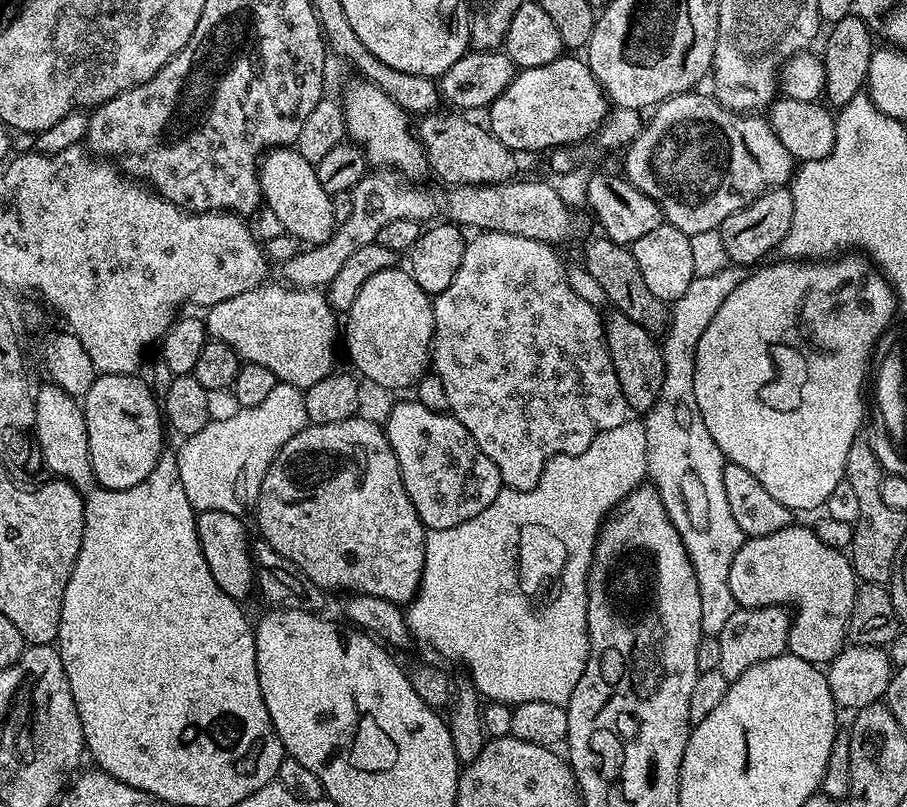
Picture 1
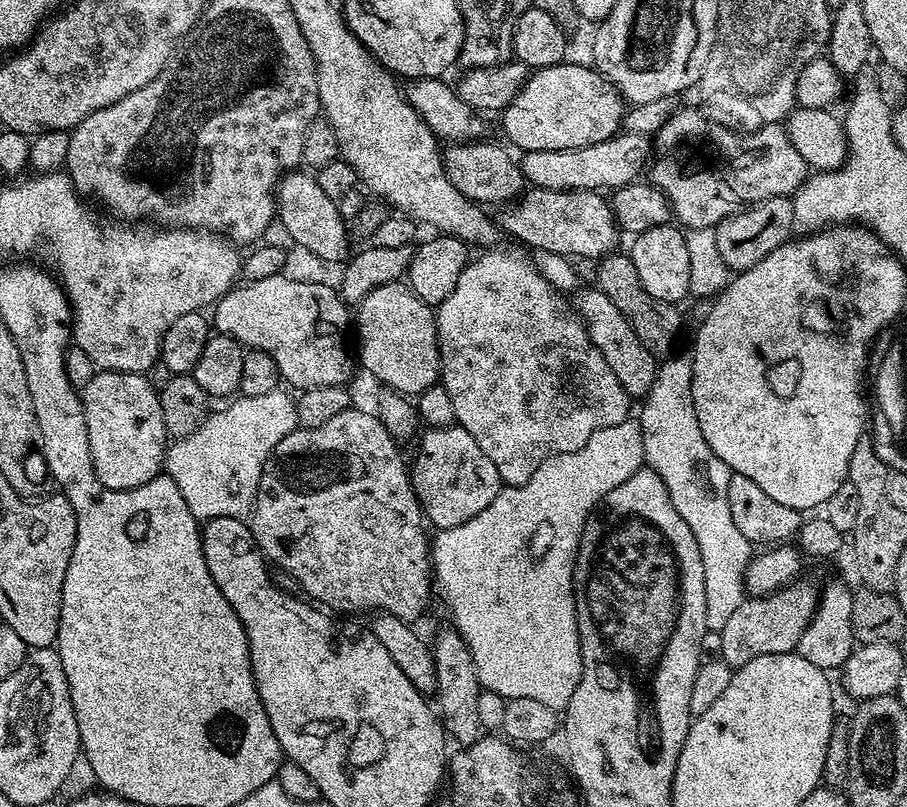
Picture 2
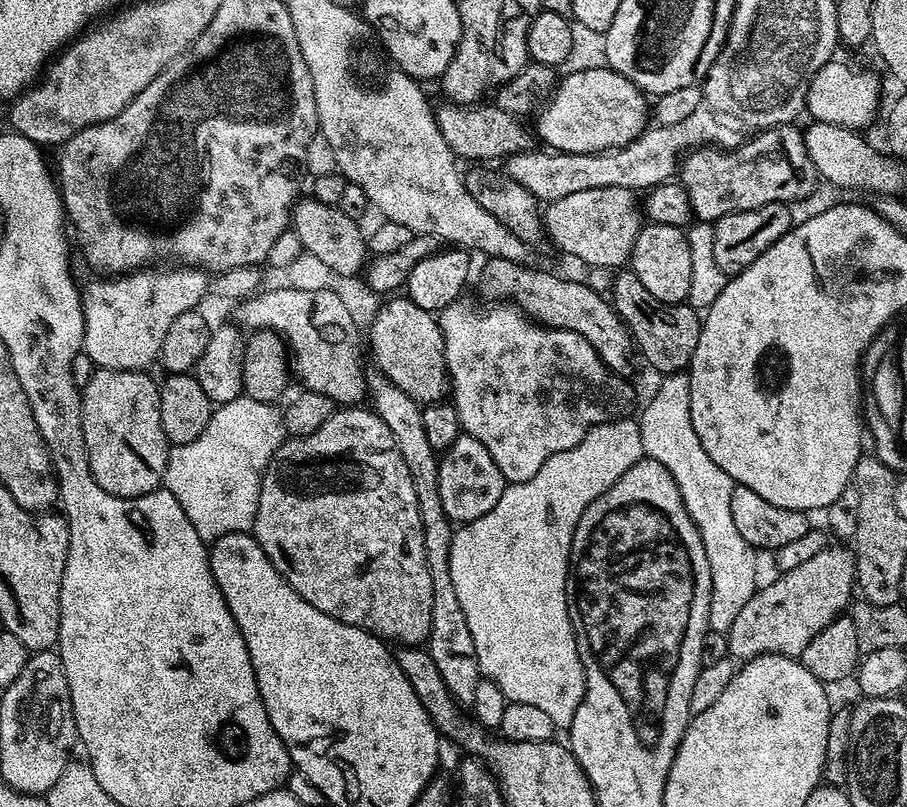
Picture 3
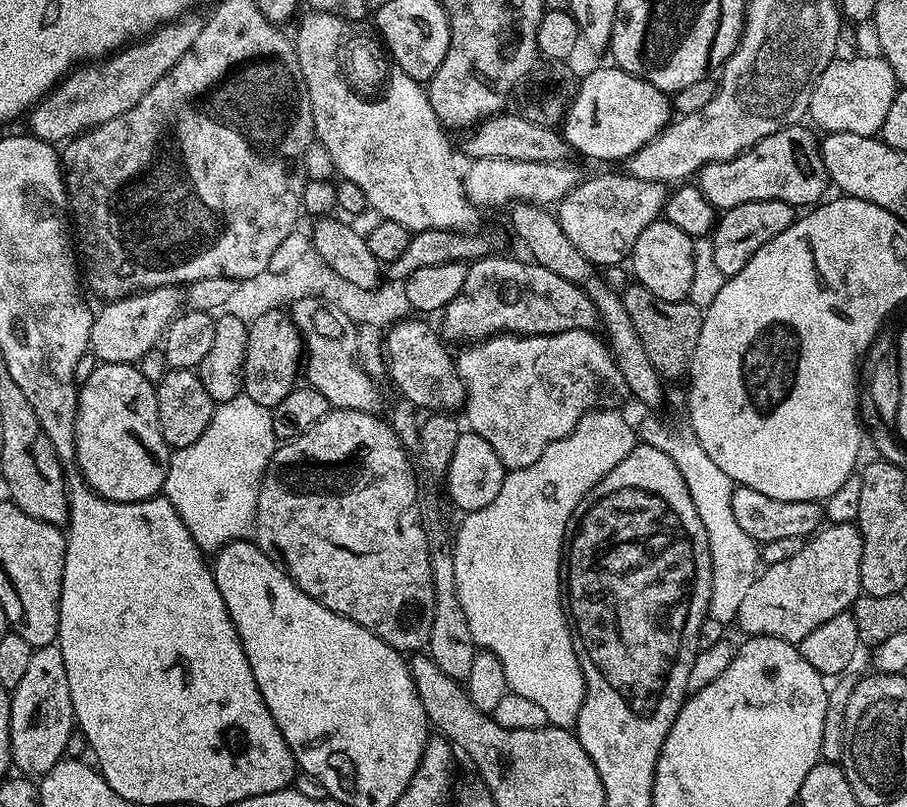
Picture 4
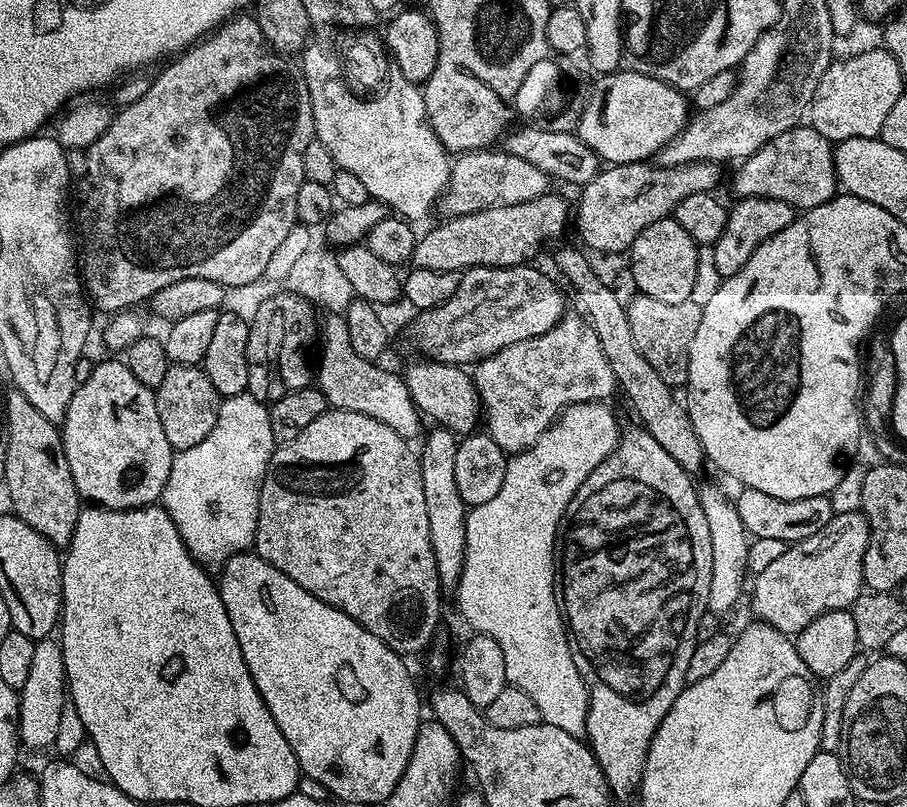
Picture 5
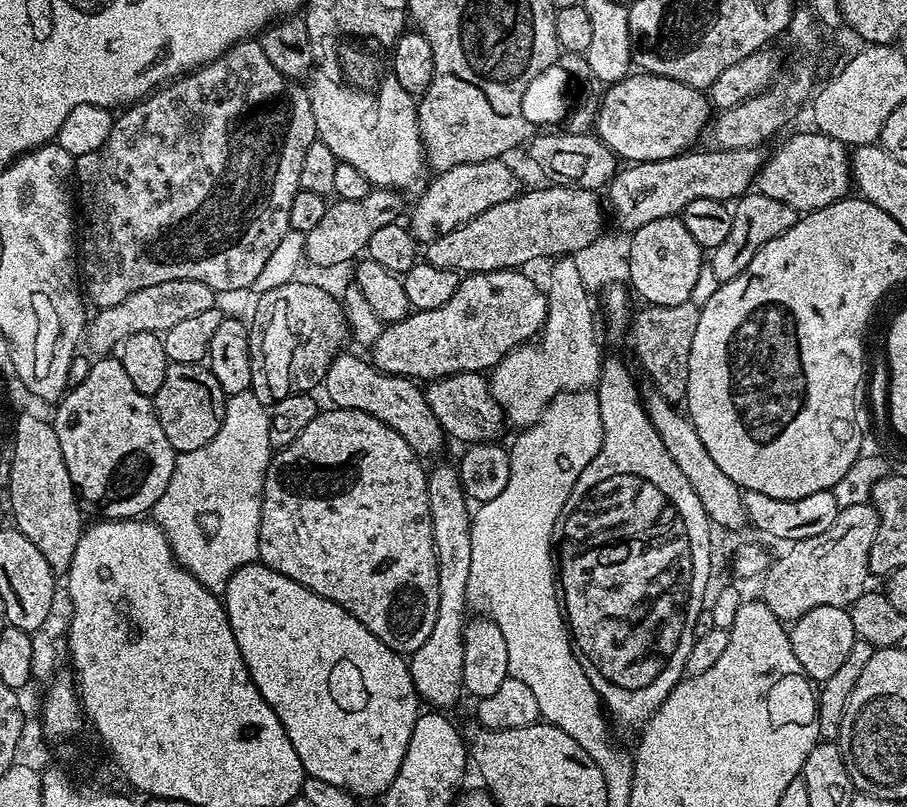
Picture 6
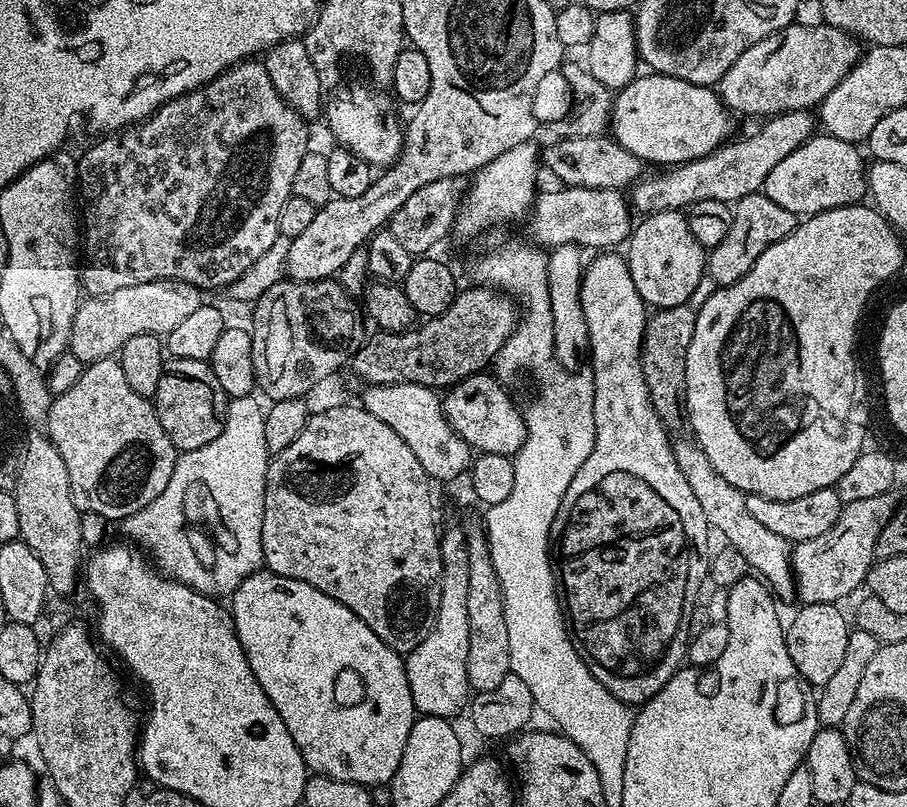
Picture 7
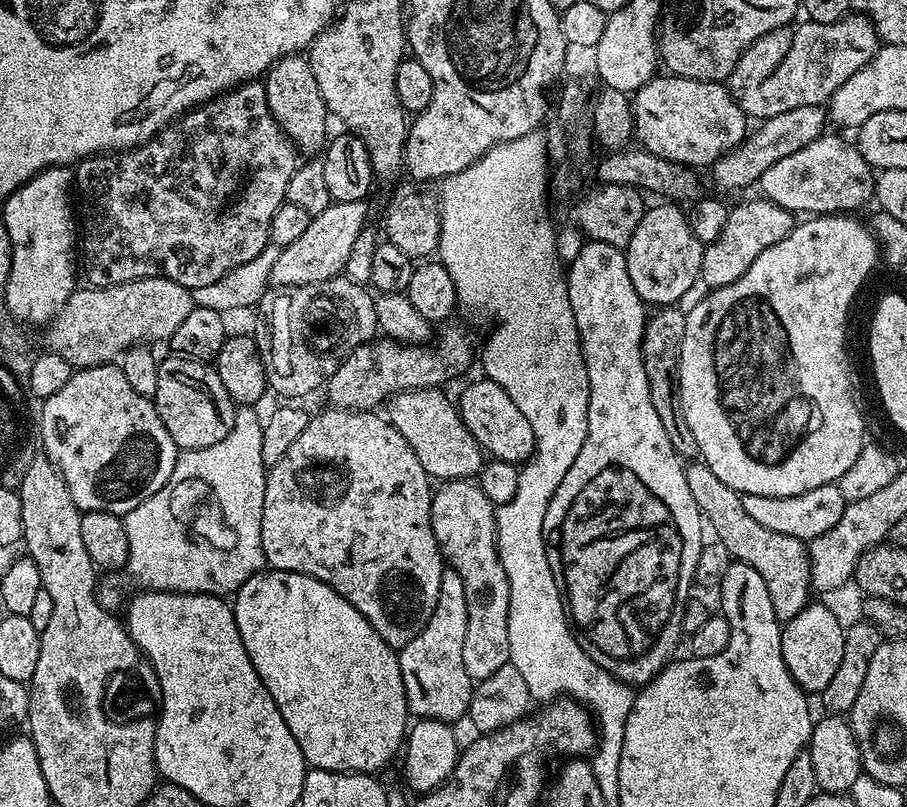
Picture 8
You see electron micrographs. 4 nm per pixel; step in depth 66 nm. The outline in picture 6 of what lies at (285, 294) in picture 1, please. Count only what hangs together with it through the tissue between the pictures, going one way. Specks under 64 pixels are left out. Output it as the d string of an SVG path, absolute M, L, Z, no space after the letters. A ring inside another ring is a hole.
M345 350L336 356L324 375L322 388L323 391L328 391L331 403L338 408L362 410L378 418L378 422L386 422L390 430L406 438L406 442L421 458L442 451L446 437L438 418L434 418L434 410L430 410L425 389L417 381L407 380L405 376L379 372L367 359L359 360L358 357L351 356L350 352Z

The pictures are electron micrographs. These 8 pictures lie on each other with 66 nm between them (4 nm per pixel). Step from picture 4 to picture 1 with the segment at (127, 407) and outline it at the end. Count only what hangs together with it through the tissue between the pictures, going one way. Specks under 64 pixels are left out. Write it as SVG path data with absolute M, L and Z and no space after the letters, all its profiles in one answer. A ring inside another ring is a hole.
M136 374L97 375L96 381L90 386L88 393L82 397L86 434L90 446L90 462L96 475L96 483L101 488L110 490L139 488L150 474L150 470L154 470L161 452L165 451L166 424L162 419L161 405L158 403L157 397L156 400L152 397L151 390L138 377L139 375Z

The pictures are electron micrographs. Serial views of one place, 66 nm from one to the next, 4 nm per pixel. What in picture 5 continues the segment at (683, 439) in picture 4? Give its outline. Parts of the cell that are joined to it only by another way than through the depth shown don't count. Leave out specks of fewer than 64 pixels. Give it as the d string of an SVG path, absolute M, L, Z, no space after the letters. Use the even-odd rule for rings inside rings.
M716 488L699 489L700 505L702 506L702 514L706 514L706 526L710 526L710 550L712 551L712 569L710 570L710 582L706 586L708 592L708 600L706 599L707 611L717 614L725 614L740 600L740 595L745 595L746 580L744 584L744 575L748 572L748 543L750 537L748 531L742 526L742 518L738 518L738 510L735 503L731 499L728 500Z

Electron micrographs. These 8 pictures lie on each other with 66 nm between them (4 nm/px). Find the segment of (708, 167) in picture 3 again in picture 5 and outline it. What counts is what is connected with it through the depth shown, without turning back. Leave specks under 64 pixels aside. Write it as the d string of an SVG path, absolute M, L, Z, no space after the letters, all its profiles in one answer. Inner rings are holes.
M797 126L778 134L737 168L740 169L732 176L732 188L740 198L778 198L778 202L786 202L794 210L807 210L822 206L838 192L833 141L810 126Z

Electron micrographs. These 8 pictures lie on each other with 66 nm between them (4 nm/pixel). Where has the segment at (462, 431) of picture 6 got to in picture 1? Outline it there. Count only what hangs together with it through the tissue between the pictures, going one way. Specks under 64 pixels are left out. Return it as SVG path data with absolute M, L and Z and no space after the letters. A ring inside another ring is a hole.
M403 267L383 268L374 278L366 278L342 324L342 344L348 347L351 367L380 388L411 389L430 368L433 303Z

